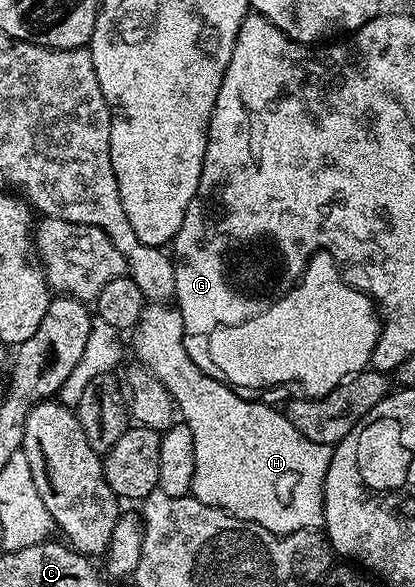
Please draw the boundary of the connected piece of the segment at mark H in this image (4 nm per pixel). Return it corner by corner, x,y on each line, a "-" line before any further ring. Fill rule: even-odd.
166,302
147,303
138,324
132,330
132,336
134,348
143,360
141,363
167,388
181,419
192,430
192,439
196,442
196,470
190,487
193,496
241,520
252,521
254,524
264,522
268,524
268,531
274,528
289,530
290,533
298,532
304,529
306,522
311,528
314,522
315,530
324,526
323,520
318,520
323,518
323,514
318,514
323,512
318,510
318,490
323,490
323,480
328,470
326,462
331,462
333,445
304,438
279,409
277,411
266,404
245,400
242,397
245,395
215,378
205,367
202,369
186,349
188,335
177,307

